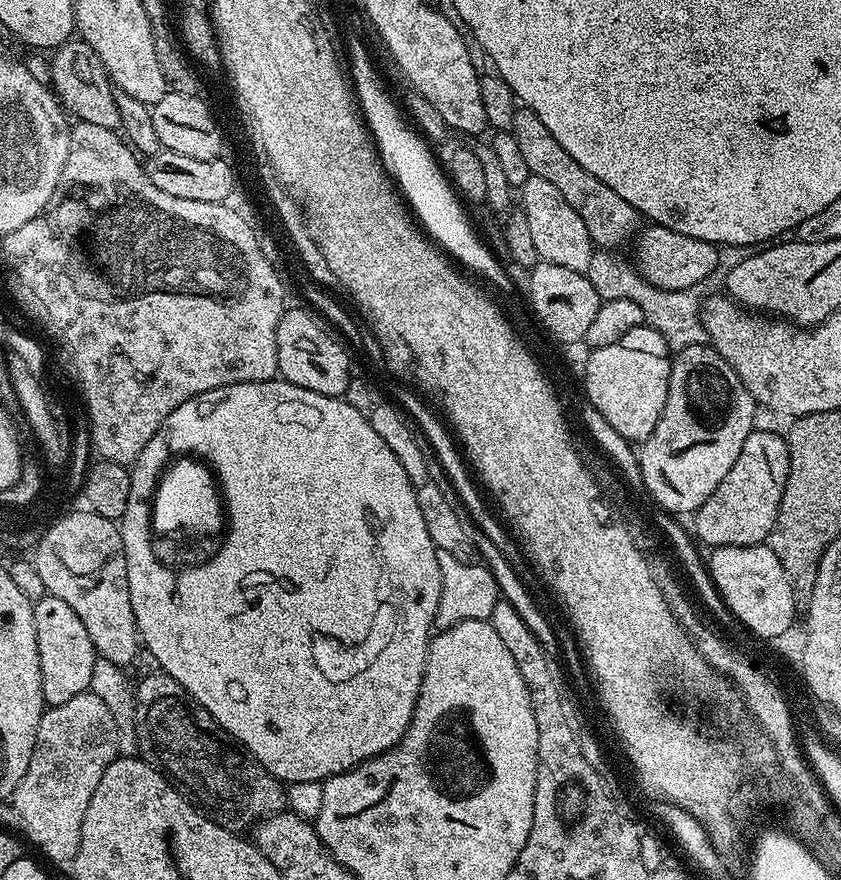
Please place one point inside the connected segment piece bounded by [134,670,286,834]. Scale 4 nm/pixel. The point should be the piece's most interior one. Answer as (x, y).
(176, 735)

